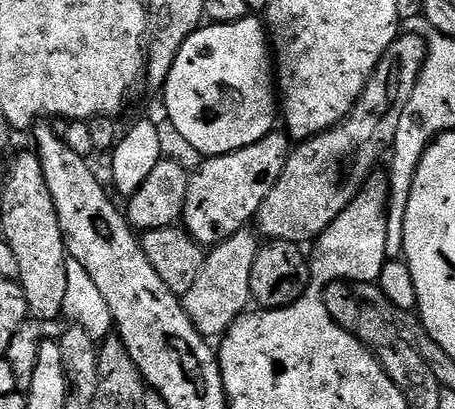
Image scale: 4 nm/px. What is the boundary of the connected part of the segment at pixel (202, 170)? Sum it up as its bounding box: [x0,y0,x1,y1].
[181,129,291,249]

